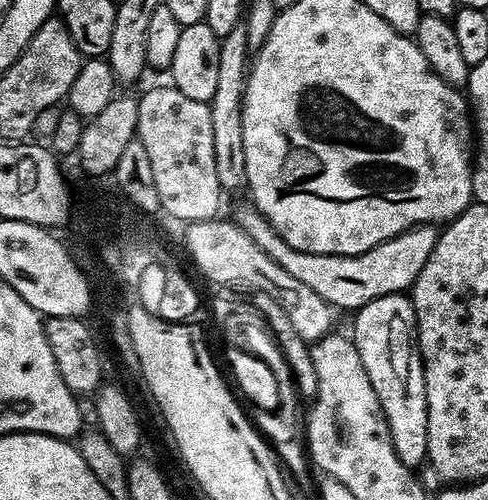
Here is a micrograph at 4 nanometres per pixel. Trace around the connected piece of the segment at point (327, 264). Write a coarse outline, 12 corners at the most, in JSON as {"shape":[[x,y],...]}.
{"shape":[[253,205],[232,219],[334,309],[409,292],[440,234],[411,227],[359,255],[292,249]]}

